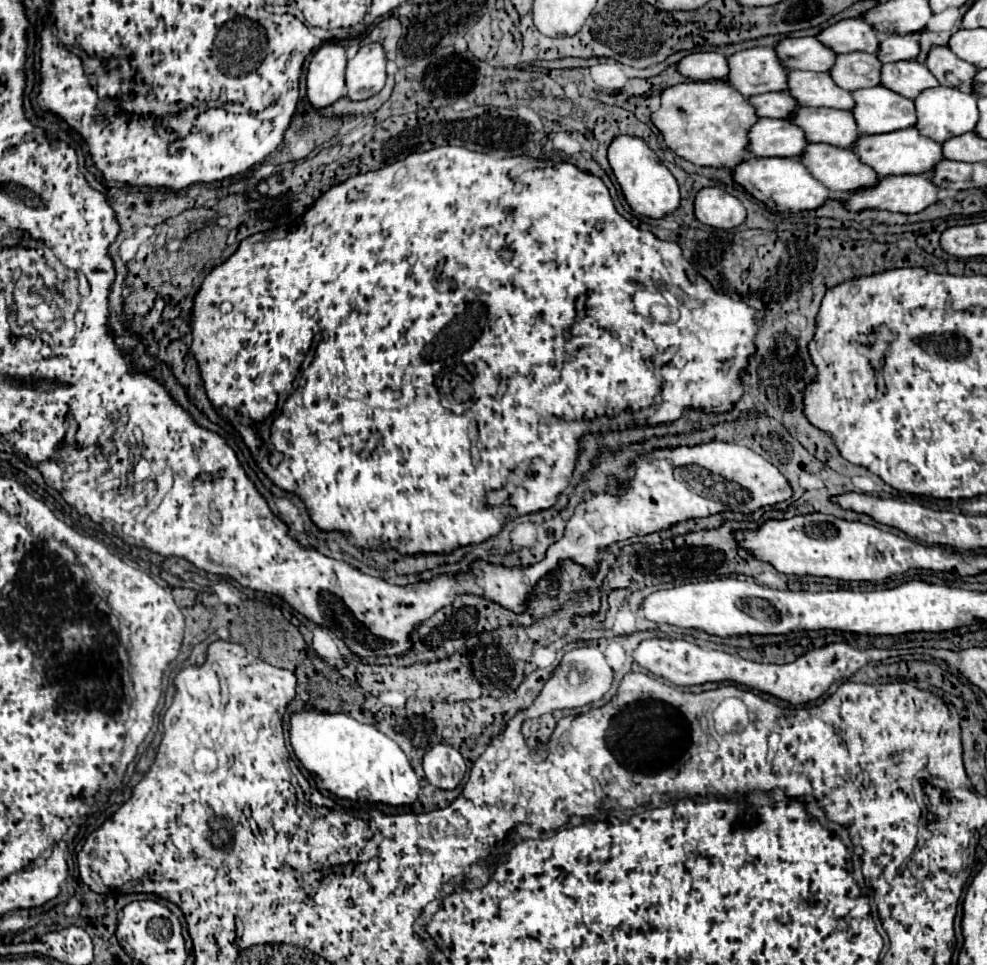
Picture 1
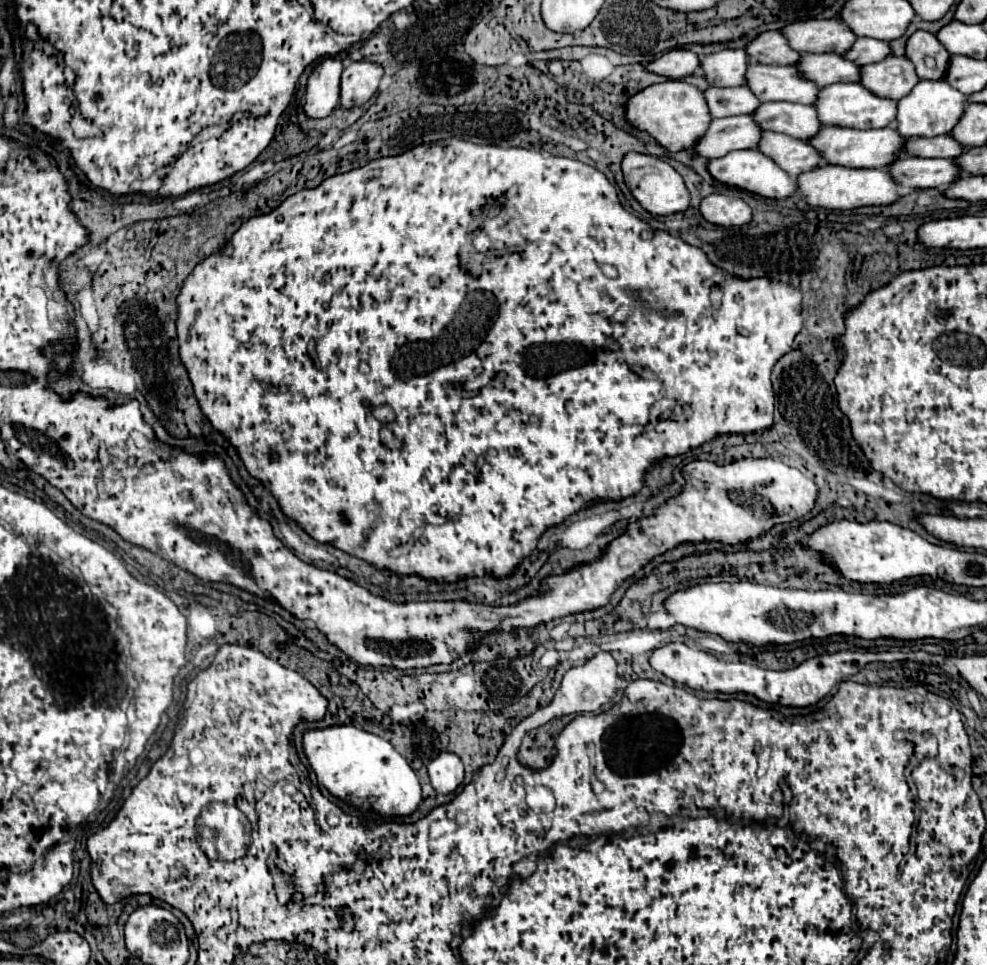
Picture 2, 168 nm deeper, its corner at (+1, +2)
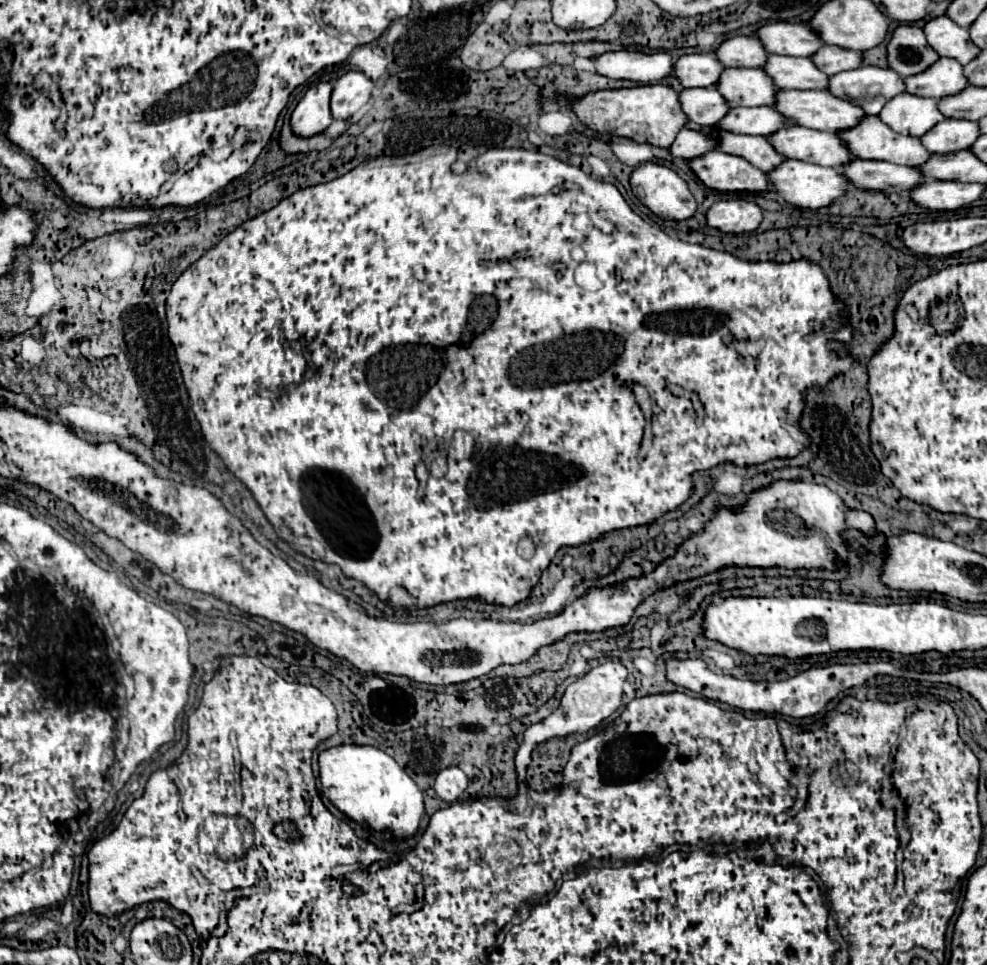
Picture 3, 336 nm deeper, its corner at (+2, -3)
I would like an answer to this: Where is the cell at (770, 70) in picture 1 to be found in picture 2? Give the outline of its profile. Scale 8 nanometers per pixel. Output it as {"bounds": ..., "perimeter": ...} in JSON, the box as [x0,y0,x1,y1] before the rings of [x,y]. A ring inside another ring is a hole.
{"bounds":[701,50,749,88],"perimeter":[[[719,50],[715,54],[707,54],[701,60],[701,68],[705,70],[705,80],[709,86],[731,88],[745,84],[745,70],[749,58],[745,50]]]}

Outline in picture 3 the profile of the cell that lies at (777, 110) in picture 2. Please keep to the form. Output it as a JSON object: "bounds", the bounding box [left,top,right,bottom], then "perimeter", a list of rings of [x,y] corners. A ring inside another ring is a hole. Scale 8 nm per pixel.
{"bounds":[718,107,792,137],"perimeter":[[[734,107],[718,125],[730,133],[770,137],[782,127],[790,127],[792,121],[774,107]]]}

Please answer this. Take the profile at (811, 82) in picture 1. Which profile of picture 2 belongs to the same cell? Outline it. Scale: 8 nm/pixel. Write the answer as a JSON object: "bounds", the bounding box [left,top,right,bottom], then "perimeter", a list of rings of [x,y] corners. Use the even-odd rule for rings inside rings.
{"bounds":[745,64,817,104],"perimeter":[[[749,64],[745,72],[745,84],[761,100],[787,100],[799,104],[813,104],[817,100],[817,86],[793,68],[793,66],[763,66]]]}

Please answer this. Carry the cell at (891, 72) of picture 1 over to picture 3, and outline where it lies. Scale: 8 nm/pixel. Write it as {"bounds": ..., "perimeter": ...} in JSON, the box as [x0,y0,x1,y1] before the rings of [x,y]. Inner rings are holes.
{"bounds":[830,65,904,115],"perimeter":[[[864,65],[856,71],[844,71],[830,77],[830,87],[836,97],[850,97],[868,115],[878,115],[882,107],[896,95],[904,93],[904,77],[890,67]]]}

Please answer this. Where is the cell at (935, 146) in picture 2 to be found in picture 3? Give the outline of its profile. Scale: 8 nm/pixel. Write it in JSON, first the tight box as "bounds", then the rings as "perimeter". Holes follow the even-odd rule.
{"bounds":[838,115,930,165],"perimeter":[[[866,115],[862,119],[860,125],[838,133],[848,149],[852,151],[852,155],[856,155],[858,159],[878,159],[878,161],[890,161],[890,163],[898,163],[898,165],[924,165],[930,159],[930,151],[922,145],[920,139],[912,139],[910,135],[900,135],[896,131],[892,131],[888,125],[884,125],[876,115]]]}

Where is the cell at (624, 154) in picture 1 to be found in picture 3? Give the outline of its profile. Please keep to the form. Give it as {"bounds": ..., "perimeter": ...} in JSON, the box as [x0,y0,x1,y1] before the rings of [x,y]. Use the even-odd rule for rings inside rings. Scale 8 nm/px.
{"bounds":[630,163,696,219],"perimeter":[[[644,163],[640,167],[636,167],[632,171],[630,177],[630,187],[634,191],[634,195],[640,199],[642,205],[646,205],[654,215],[658,215],[660,219],[688,219],[694,215],[696,211],[696,201],[686,185],[684,179],[678,177],[678,173],[674,173],[672,169],[658,165],[658,163]]]}

